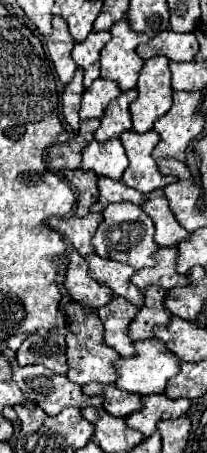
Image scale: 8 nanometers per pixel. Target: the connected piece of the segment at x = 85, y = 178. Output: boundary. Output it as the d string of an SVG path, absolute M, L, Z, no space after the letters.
M65 169L59 173L77 193L77 217L85 217L91 211L91 205L99 197L97 189L97 175L93 171L81 171L81 169Z

